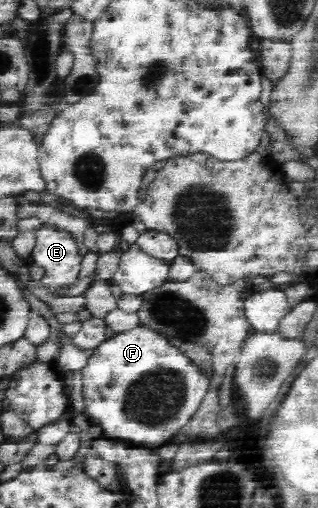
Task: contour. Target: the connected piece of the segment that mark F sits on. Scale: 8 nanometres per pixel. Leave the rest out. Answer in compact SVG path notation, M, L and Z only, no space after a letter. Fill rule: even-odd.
M141 326L125 333L117 333L113 338L101 342L93 350L93 355L88 358L87 365L78 378L85 411L93 423L99 423L103 427L103 437L129 441L141 447L159 447L173 435L178 435L201 405L208 386L208 377L199 367L193 365L161 333Z

